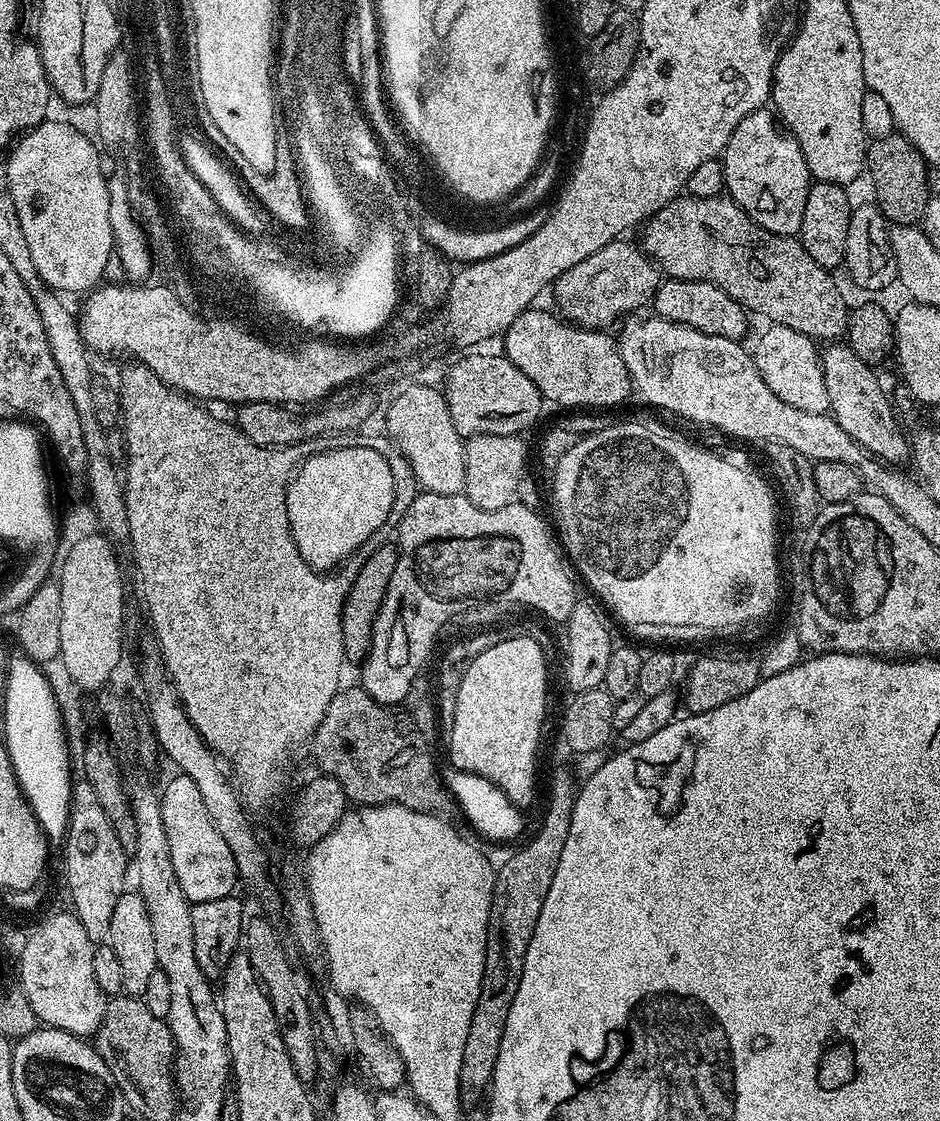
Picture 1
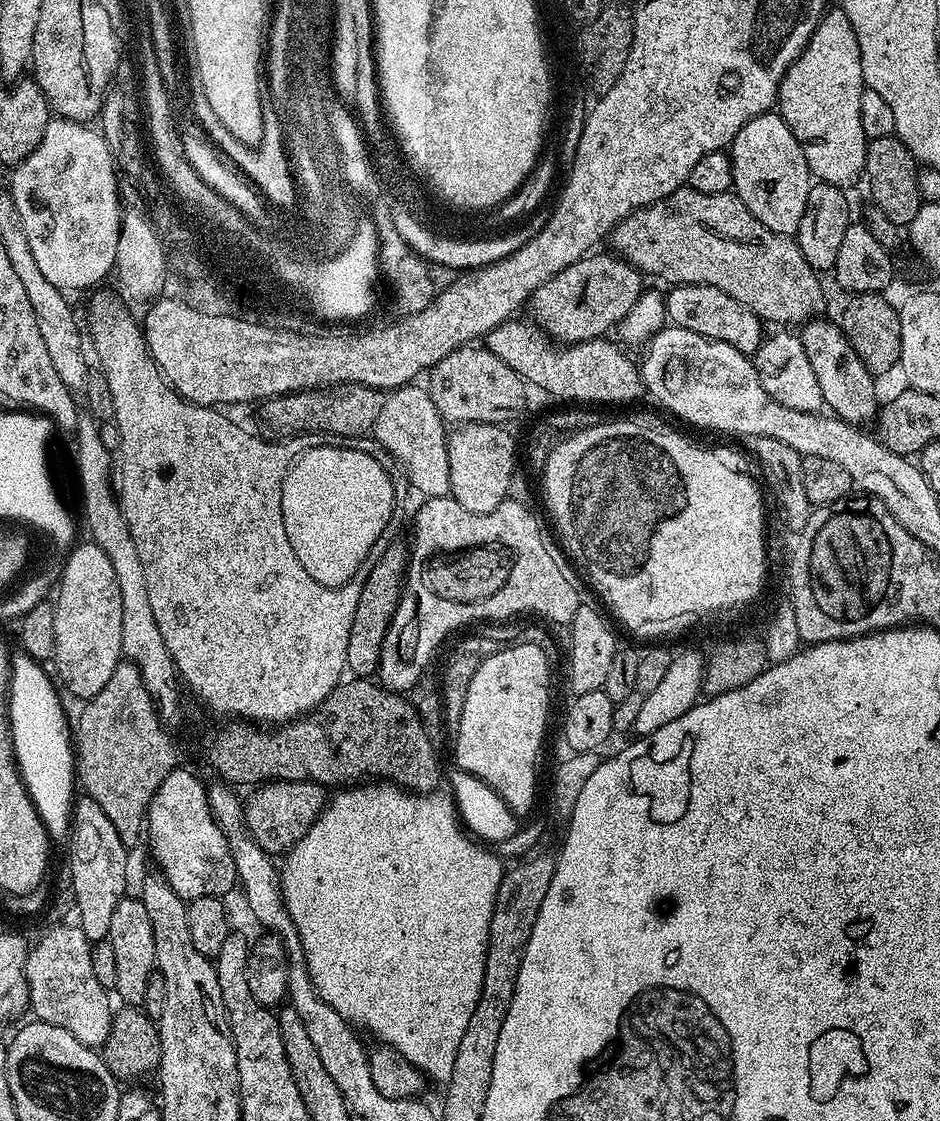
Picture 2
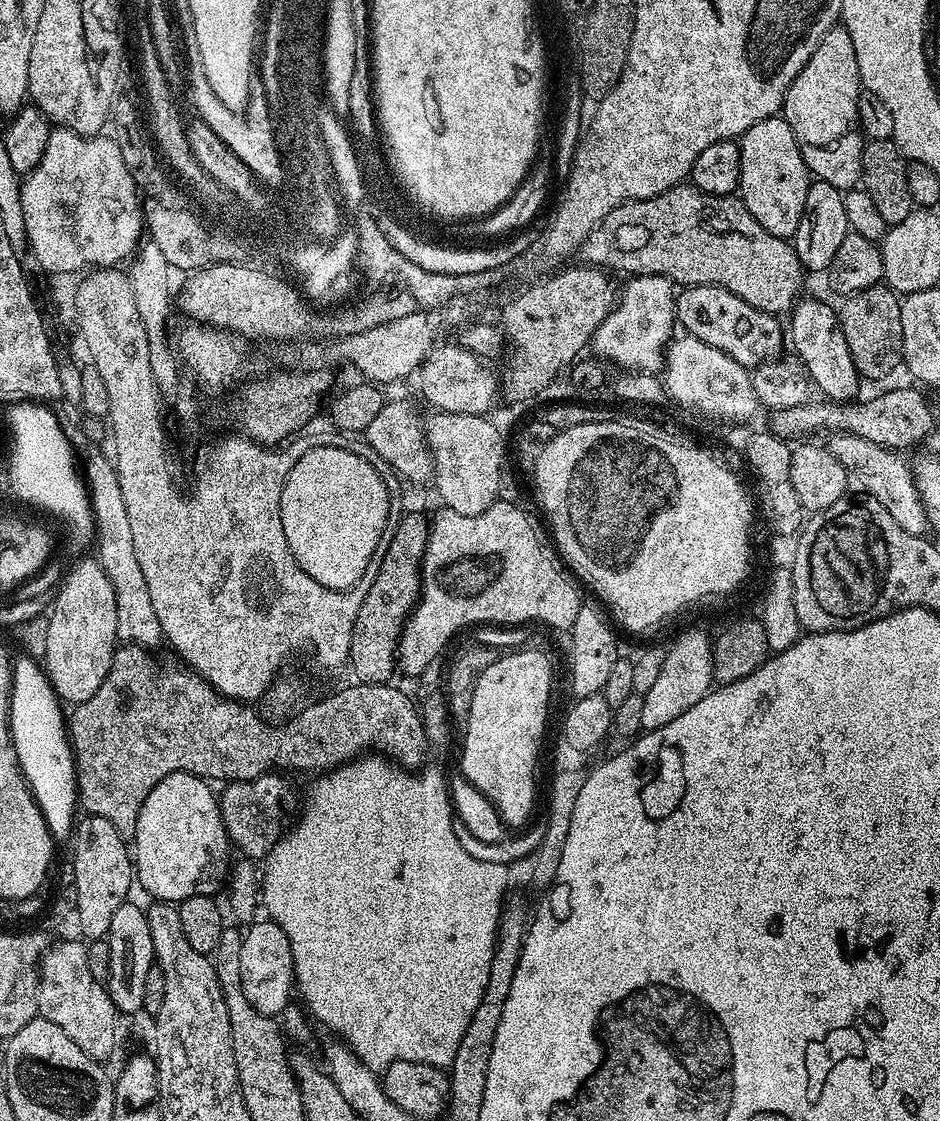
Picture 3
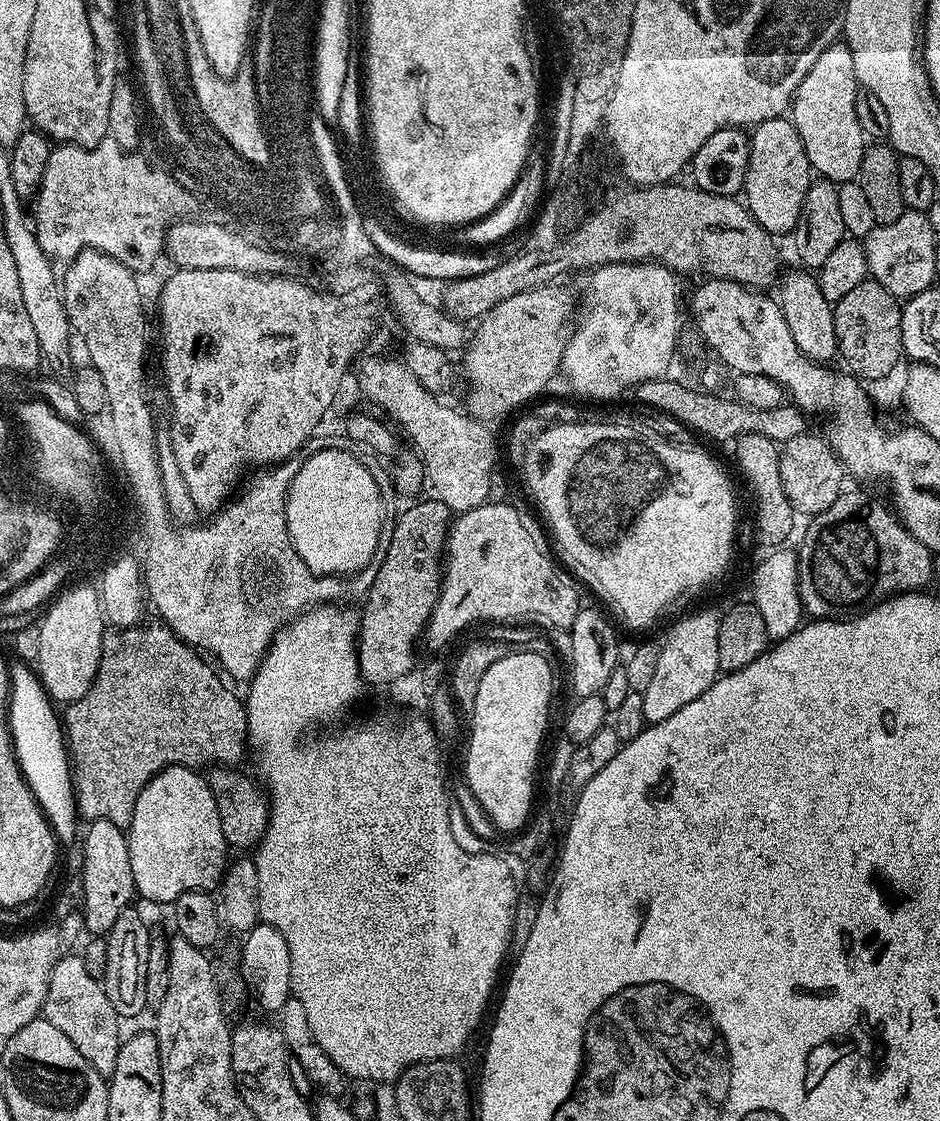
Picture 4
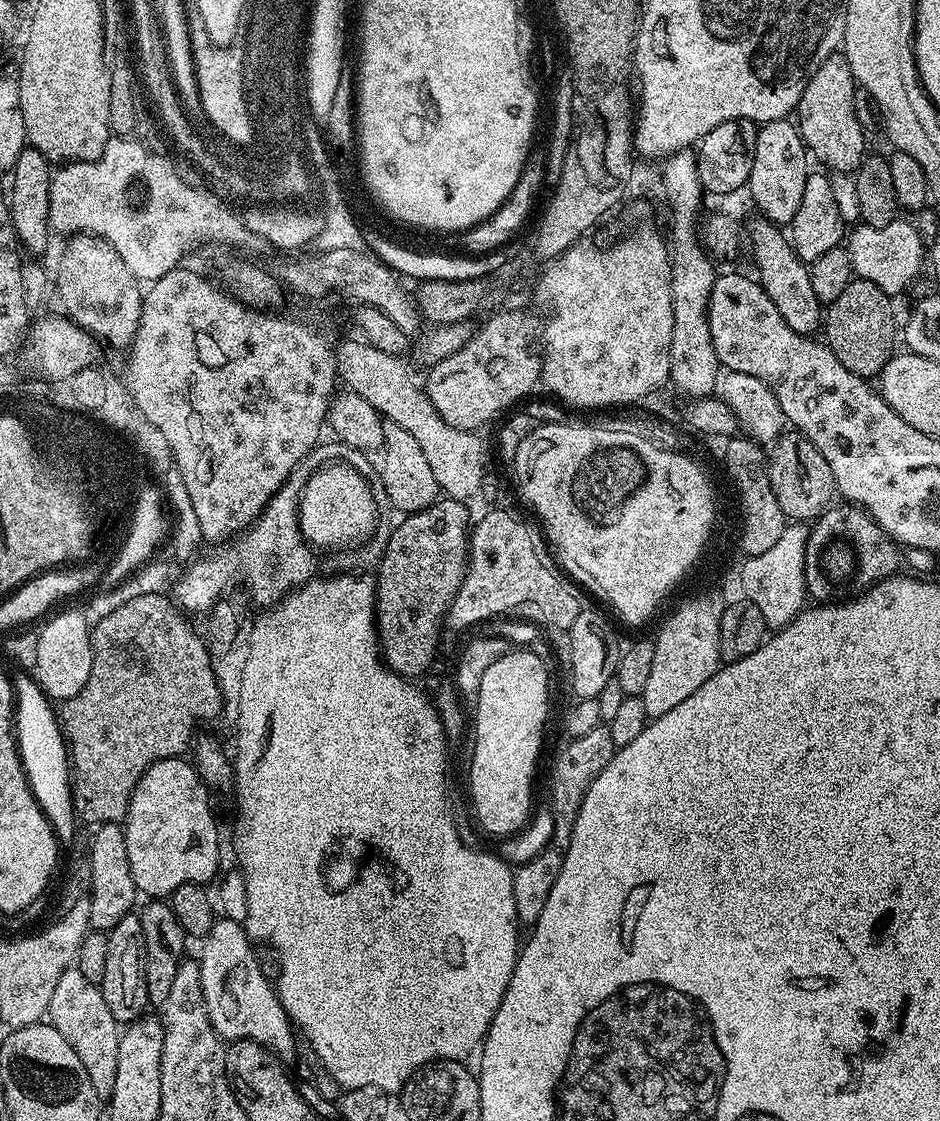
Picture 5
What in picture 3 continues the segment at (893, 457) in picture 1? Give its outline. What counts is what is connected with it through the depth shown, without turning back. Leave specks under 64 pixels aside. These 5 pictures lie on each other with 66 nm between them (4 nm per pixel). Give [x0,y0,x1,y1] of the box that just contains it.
[790,299,862,402]

